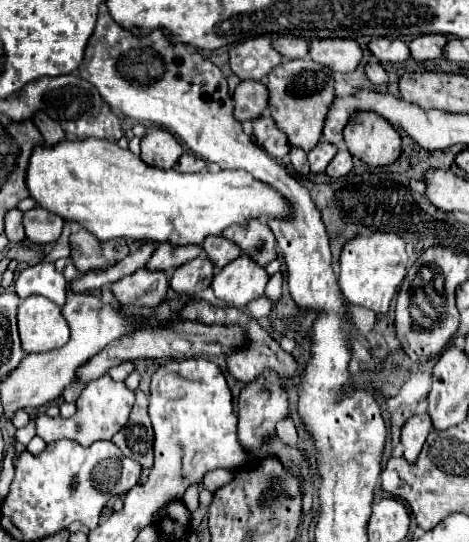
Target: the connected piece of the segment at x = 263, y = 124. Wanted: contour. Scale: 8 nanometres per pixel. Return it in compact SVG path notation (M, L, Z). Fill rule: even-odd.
M267 110L257 120L253 120L253 136L255 136L257 144L273 158L283 158L291 150L287 136L275 126L275 122Z

